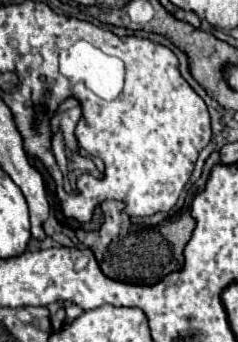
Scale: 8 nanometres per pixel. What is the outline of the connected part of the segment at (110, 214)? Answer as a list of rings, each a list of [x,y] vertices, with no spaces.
[[[111,200],[101,204],[105,220],[99,232],[79,232],[79,240],[95,254],[101,272],[117,282],[125,284],[143,284],[143,286],[153,286],[161,282],[167,274],[177,272],[183,268],[183,248],[189,242],[193,230],[195,230],[195,220],[189,212],[183,212],[179,218],[171,218],[163,224],[157,226],[145,226],[145,238],[143,238],[143,226],[137,226],[131,222],[131,218],[123,210],[123,202]]]

